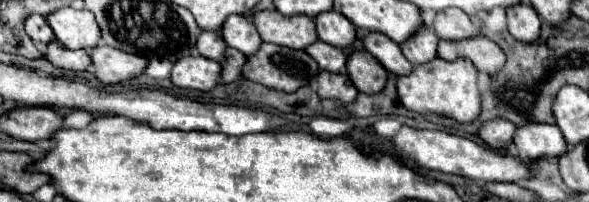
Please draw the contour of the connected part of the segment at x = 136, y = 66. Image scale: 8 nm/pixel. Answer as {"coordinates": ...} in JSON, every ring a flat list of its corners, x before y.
{"coordinates":[[95,46,89,56,95,66,97,80,105,84,117,84,117,82,135,78,147,66,147,58,127,54,111,46]]}

